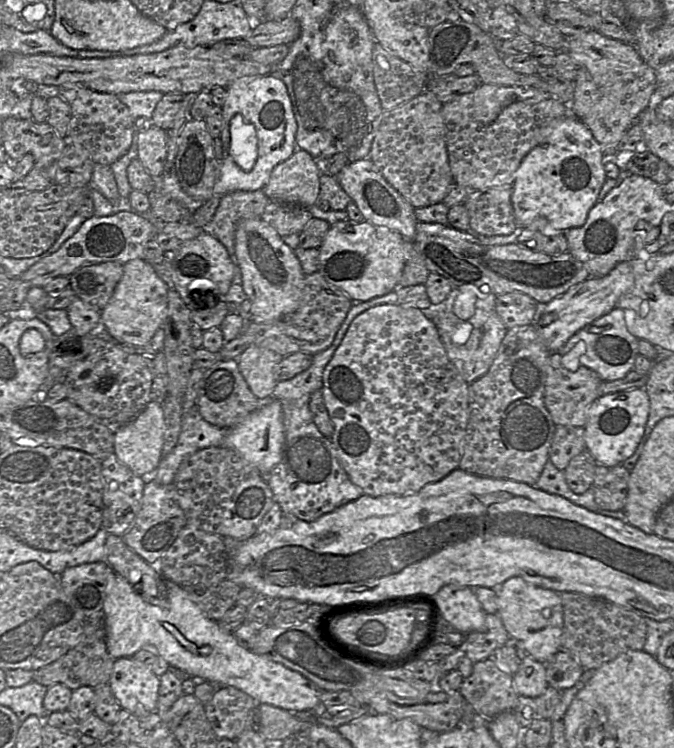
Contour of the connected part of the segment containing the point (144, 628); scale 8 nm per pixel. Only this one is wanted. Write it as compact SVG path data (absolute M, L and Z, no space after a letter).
M115 572L114 583L103 605L107 650L114 659L131 658L136 652L146 650L163 658L170 669L187 673L195 681L234 687L251 696L258 704L269 704L289 712L314 712L325 708L321 704L323 690L314 683L299 672L242 647L231 632L225 631L218 622L209 619L190 600L185 590L168 580L165 580L165 584L167 587L165 598L149 597L146 600L146 596L138 588L139 582L134 587L127 579Z

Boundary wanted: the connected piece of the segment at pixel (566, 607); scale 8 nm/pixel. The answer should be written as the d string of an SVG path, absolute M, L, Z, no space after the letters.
M569 591L558 593L563 607L562 650L566 650L583 669L597 670L623 652L643 650L647 618L604 599Z

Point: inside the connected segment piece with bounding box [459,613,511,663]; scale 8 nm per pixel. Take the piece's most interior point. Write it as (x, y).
(478, 646)

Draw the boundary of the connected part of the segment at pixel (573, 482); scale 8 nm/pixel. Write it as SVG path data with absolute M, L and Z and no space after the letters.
M587 449L572 458L563 471L569 488L575 494L585 493L592 487L596 467L597 463Z

